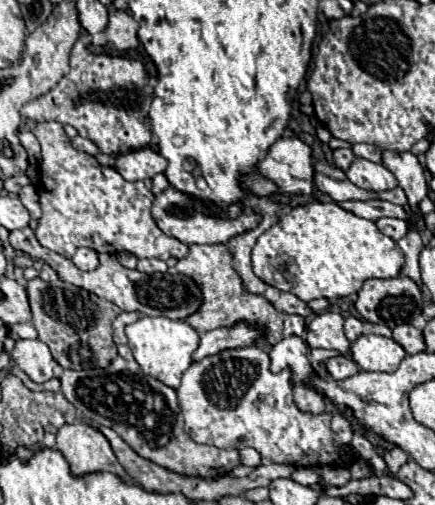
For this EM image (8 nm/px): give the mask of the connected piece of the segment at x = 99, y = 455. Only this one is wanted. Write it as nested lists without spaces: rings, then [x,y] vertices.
[[[76,421],[62,425],[56,433],[56,449],[62,451],[74,475],[110,471],[118,477],[126,477],[108,439],[88,423]]]

